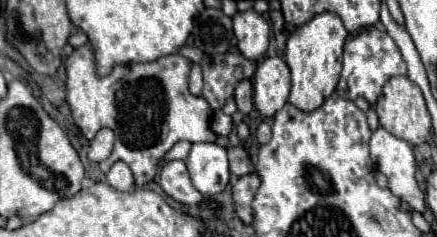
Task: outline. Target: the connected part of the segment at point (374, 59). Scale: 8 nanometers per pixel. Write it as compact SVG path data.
M369 27L345 43L345 47L343 47L343 71L341 71L341 79L337 85L337 93L341 97L349 97L349 99L365 97L369 101L371 109L367 113L369 115L367 119L371 131L375 131L379 127L378 116L373 105L376 105L381 87L395 75L407 75L407 65L401 57L401 51L395 45L395 41L385 33L385 29Z

